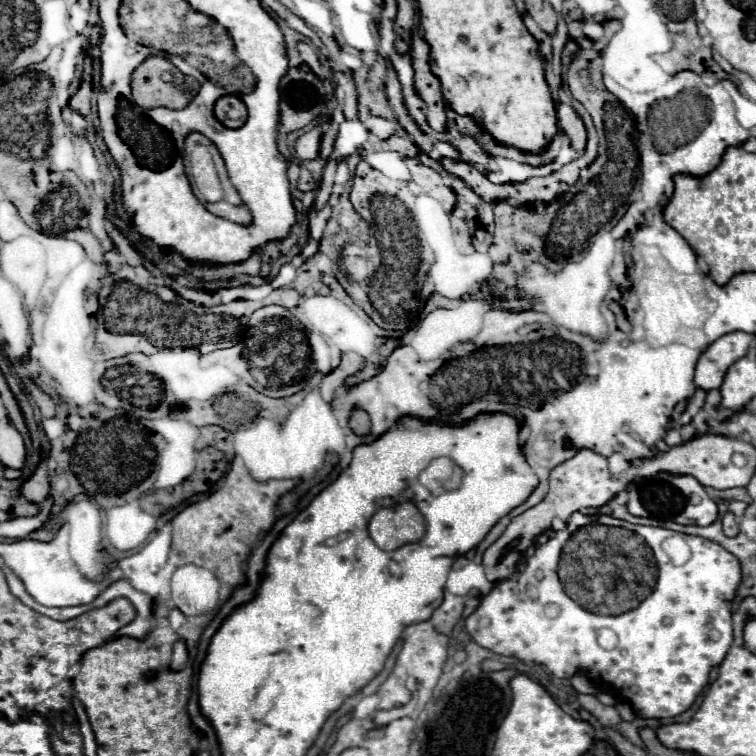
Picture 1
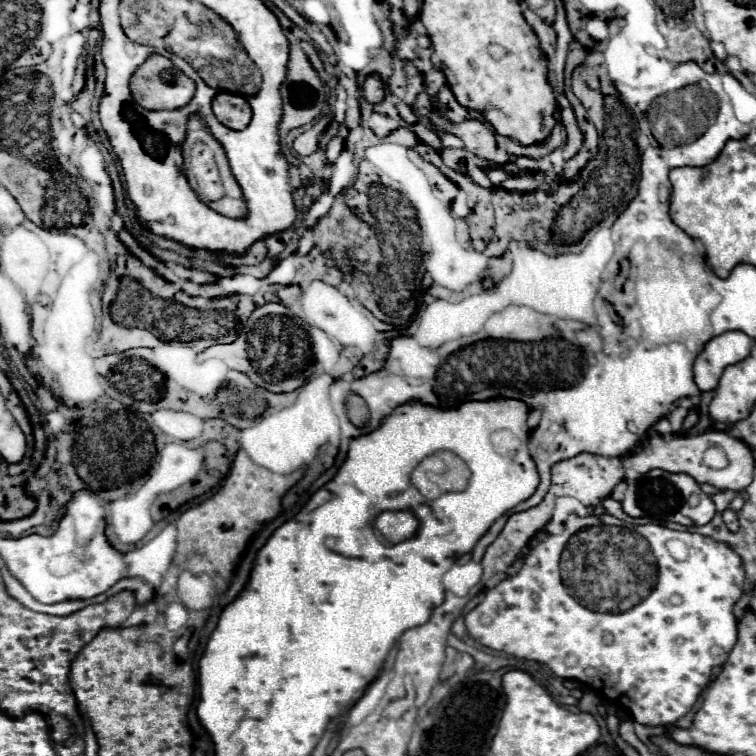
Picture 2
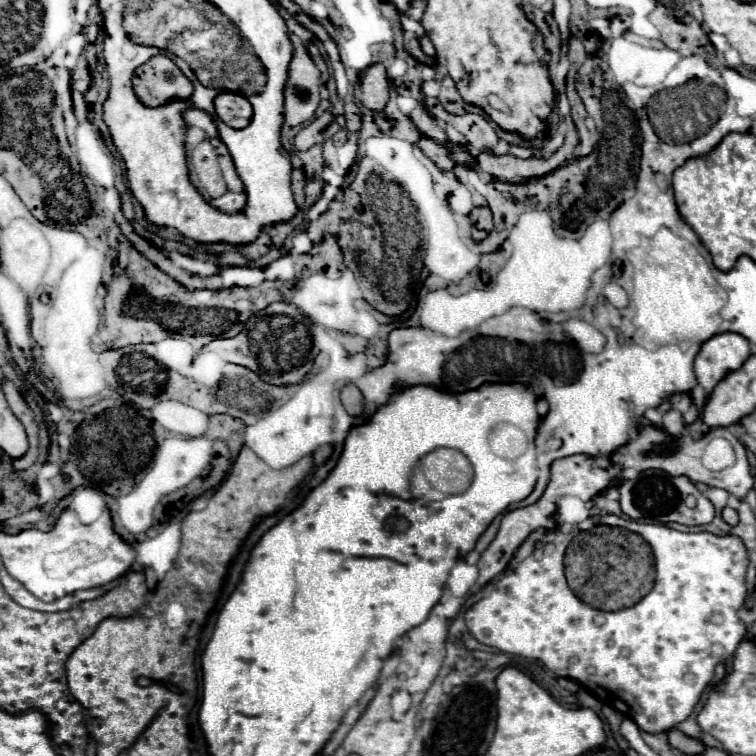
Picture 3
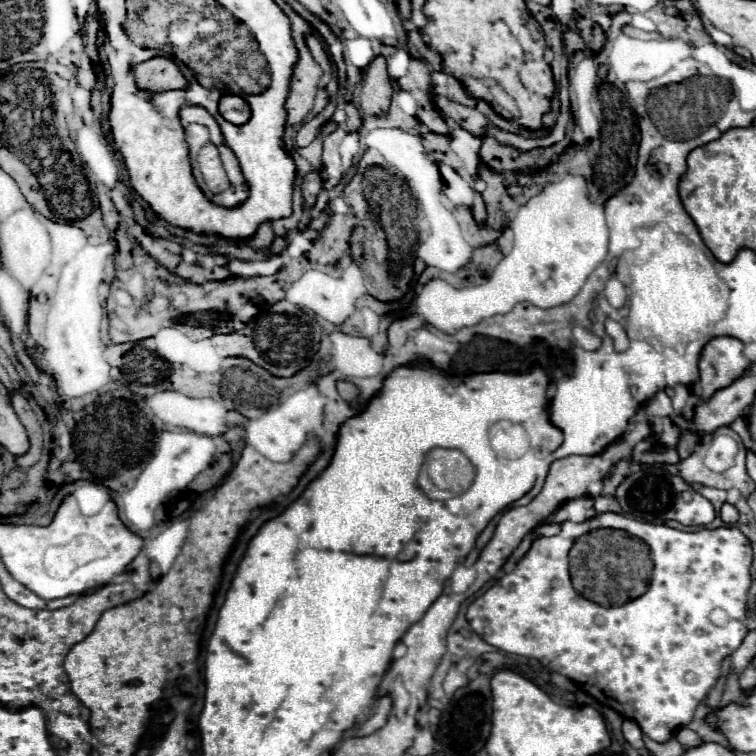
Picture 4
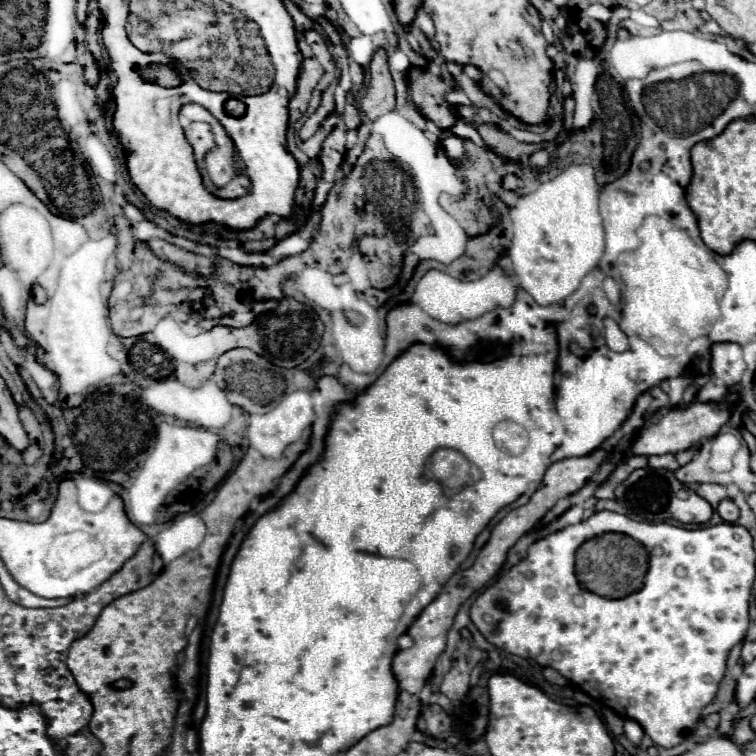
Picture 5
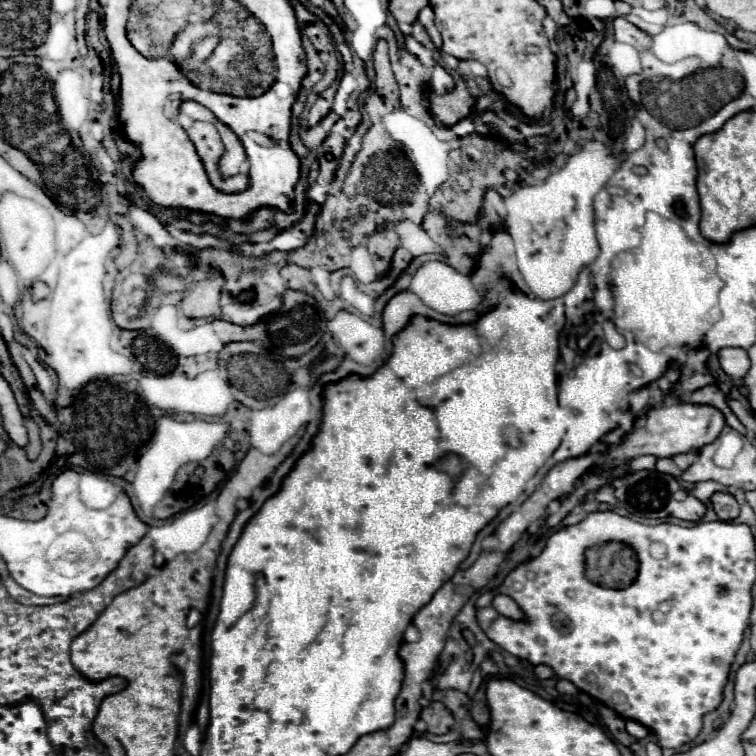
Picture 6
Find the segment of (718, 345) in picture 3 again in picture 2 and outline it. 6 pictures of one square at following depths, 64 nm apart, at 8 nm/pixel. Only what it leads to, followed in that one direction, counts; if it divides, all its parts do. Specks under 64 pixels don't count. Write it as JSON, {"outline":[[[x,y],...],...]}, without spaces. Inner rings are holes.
{"outline":[[[724,332],[712,338],[694,362],[694,382],[702,392],[714,390],[728,364],[744,360],[750,352],[752,338],[744,332]]]}

